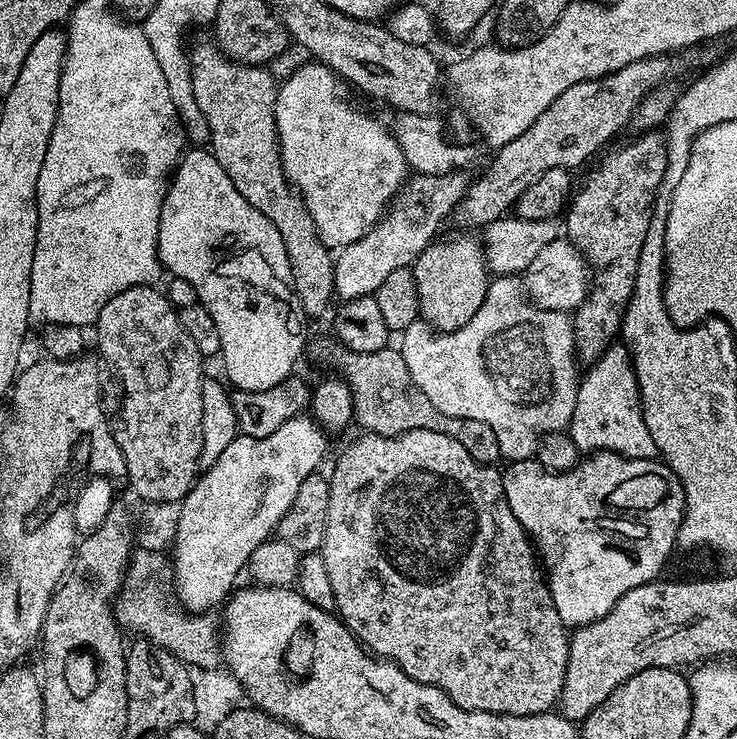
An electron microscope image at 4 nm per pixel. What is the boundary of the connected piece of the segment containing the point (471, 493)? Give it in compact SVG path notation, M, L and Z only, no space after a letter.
M414 429L409 432L402 433L400 436L384 437L375 434L364 434L361 440L356 440L340 457L336 460L336 469L333 470L332 476L328 480L328 489L330 490L330 498L328 499L328 513L326 514L326 530L324 531L324 541L320 543L319 554L326 562L326 578L330 578L330 587L334 590L334 602L336 603L335 611L341 620L348 625L356 639L364 645L367 651L375 654L377 657L390 660L397 664L410 678L414 678L423 684L429 684L435 688L441 688L442 691L450 697L455 704L462 706L467 712L493 712L494 714L506 714L507 716L534 716L543 712L553 711L560 703L560 695L562 694L562 686L566 678L566 666L568 665L568 642L570 632L566 625L562 622L562 618L558 618L558 610L554 610L554 598L548 589L548 582L545 573L542 571L541 565L538 563L537 553L534 551L534 545L527 532L518 522L518 518L514 518L514 510L510 510L510 506L504 497L504 478L499 471L495 472L495 467L480 464L466 452L452 437L448 437L444 433L438 433L430 429Z

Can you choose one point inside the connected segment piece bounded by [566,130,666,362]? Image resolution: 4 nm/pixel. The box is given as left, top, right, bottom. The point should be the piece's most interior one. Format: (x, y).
(607, 221)

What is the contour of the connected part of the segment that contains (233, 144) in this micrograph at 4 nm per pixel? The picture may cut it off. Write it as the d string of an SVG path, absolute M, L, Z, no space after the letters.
M215 42L209 44L195 44L190 48L192 57L192 81L194 82L194 98L198 98L198 107L202 114L206 114L206 122L210 126L210 151L215 156L222 170L230 178L230 182L262 214L266 214L278 226L284 239L286 254L288 255L288 270L290 283L295 299L312 316L320 316L324 307L334 300L334 263L333 253L320 240L320 234L310 218L308 208L304 205L303 196L297 194L288 182L284 167L280 161L280 138L276 134L276 119L274 106L278 95L278 80L275 80L264 66L255 64L241 64L239 60L232 60L220 51L220 45Z

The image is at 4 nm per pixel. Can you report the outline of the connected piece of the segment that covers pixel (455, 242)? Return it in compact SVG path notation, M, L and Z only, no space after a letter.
M472 236L437 238L422 250L410 269L420 303L419 319L429 328L437 332L453 332L466 326L466 322L478 314L478 306L482 306L486 298L490 273L477 237L476 240Z

